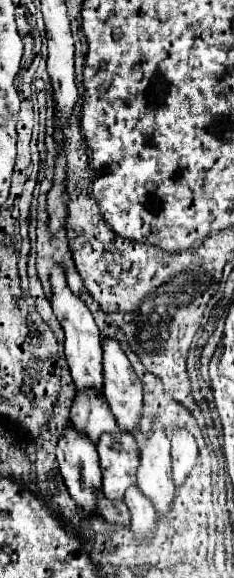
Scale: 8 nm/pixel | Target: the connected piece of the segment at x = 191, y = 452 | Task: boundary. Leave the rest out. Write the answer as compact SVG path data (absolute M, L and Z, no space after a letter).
M172 428L170 430L172 440L172 472L174 482L182 484L188 476L188 472L194 468L198 458L198 448L194 442L194 436L186 428Z

